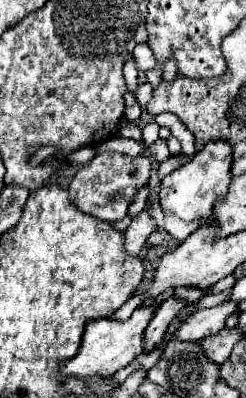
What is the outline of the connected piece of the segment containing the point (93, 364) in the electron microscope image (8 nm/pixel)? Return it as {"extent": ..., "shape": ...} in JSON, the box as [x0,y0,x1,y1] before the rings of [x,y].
{"extent":[61,305,157,377],"shape":[[[139,305],[139,309],[135,309],[135,313],[127,321],[117,321],[111,317],[101,317],[101,319],[89,321],[79,353],[73,359],[63,361],[61,373],[75,375],[75,377],[91,377],[91,375],[107,377],[107,375],[113,375],[115,371],[127,367],[137,355],[143,353],[143,333],[145,333],[155,309],[157,309],[155,305]]]}

